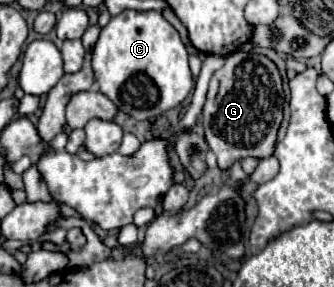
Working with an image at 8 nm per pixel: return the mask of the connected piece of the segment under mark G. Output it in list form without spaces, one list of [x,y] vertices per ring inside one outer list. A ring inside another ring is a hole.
[[[235,52],[227,56],[225,64],[211,78],[203,108],[205,138],[217,156],[217,166],[229,170],[233,162],[247,156],[257,160],[273,156],[277,130],[283,122],[283,104],[285,92],[281,74],[267,56],[257,52]]]

